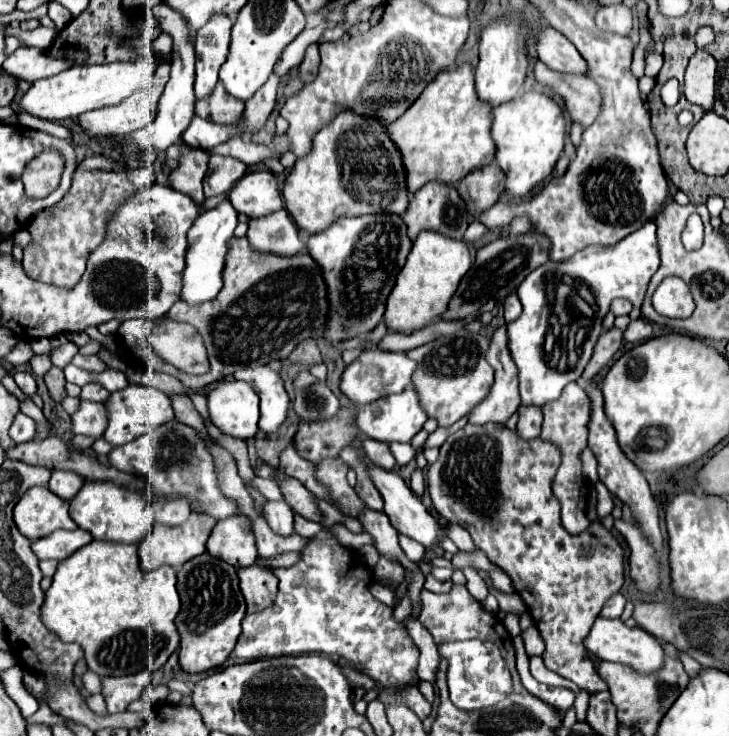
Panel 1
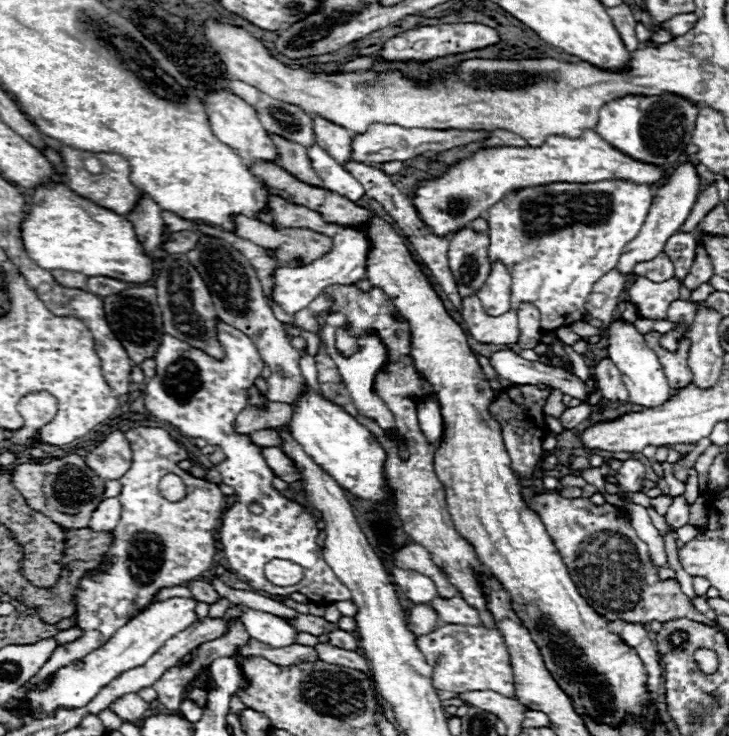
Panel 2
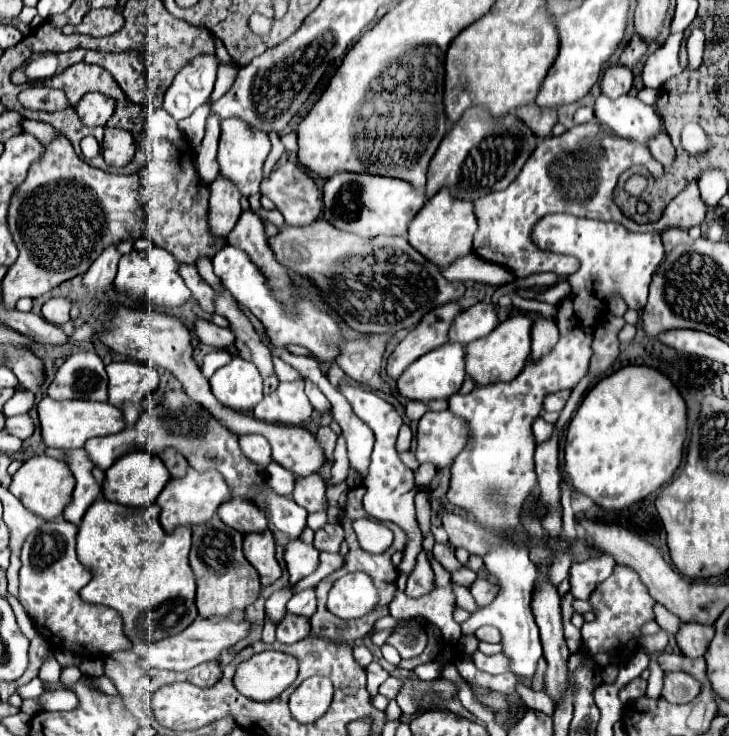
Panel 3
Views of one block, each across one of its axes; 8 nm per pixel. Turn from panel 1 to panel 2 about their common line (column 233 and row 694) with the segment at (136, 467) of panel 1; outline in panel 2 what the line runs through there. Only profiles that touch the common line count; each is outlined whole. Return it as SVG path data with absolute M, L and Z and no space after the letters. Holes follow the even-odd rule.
M442 624L430 634L418 636L416 646L424 654L426 664L432 666L434 688L450 692L494 690L502 696L514 698L514 674L510 666L510 654L498 630L488 630L484 626L464 628L464 624Z

